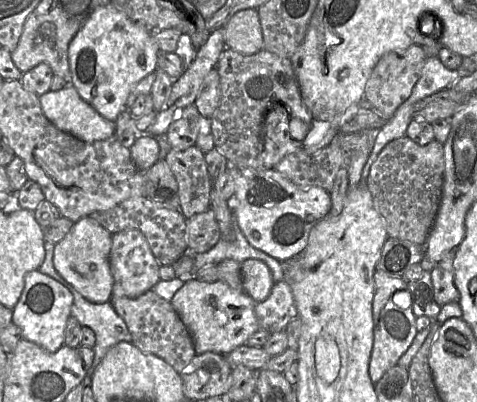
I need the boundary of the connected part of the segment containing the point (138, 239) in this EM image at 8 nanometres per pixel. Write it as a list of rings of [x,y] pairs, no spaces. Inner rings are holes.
[[[127,229],[112,235],[109,265],[113,277],[112,296],[114,297],[137,298],[152,290],[160,280],[160,264],[149,248],[146,238],[137,229]]]

